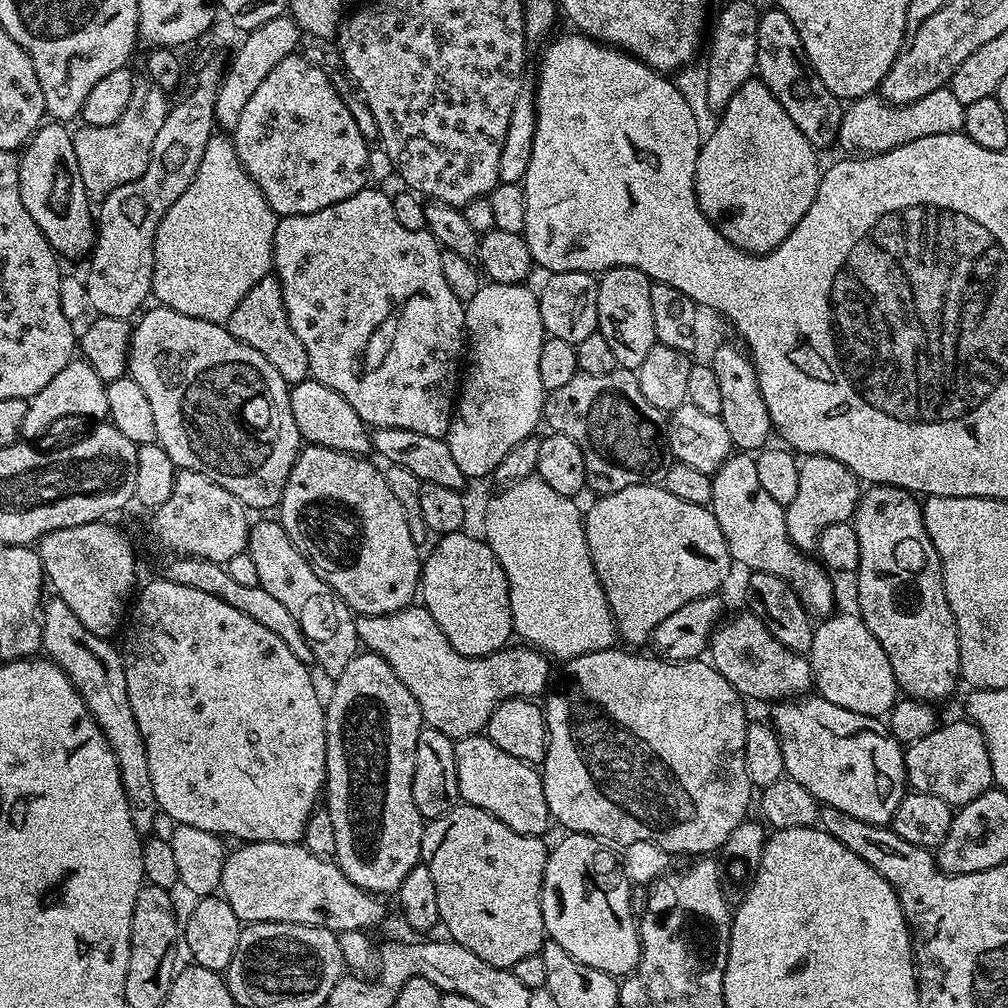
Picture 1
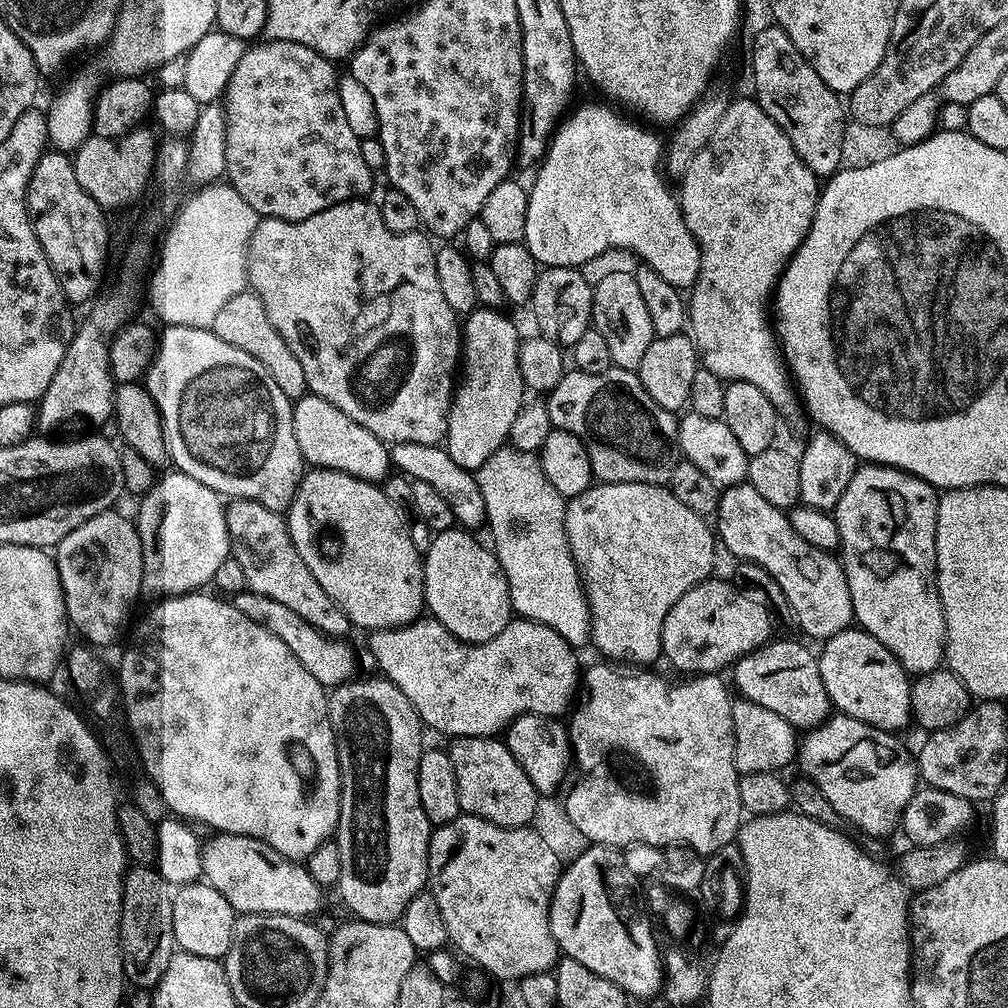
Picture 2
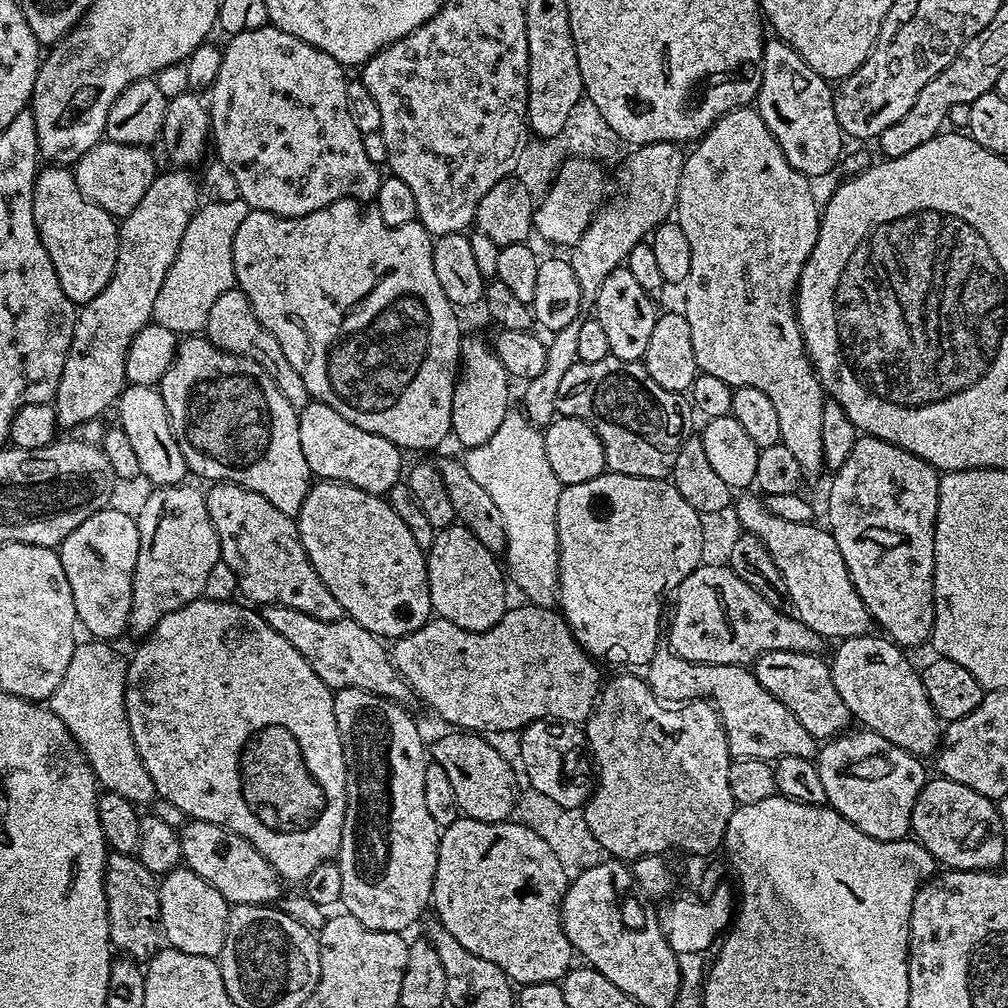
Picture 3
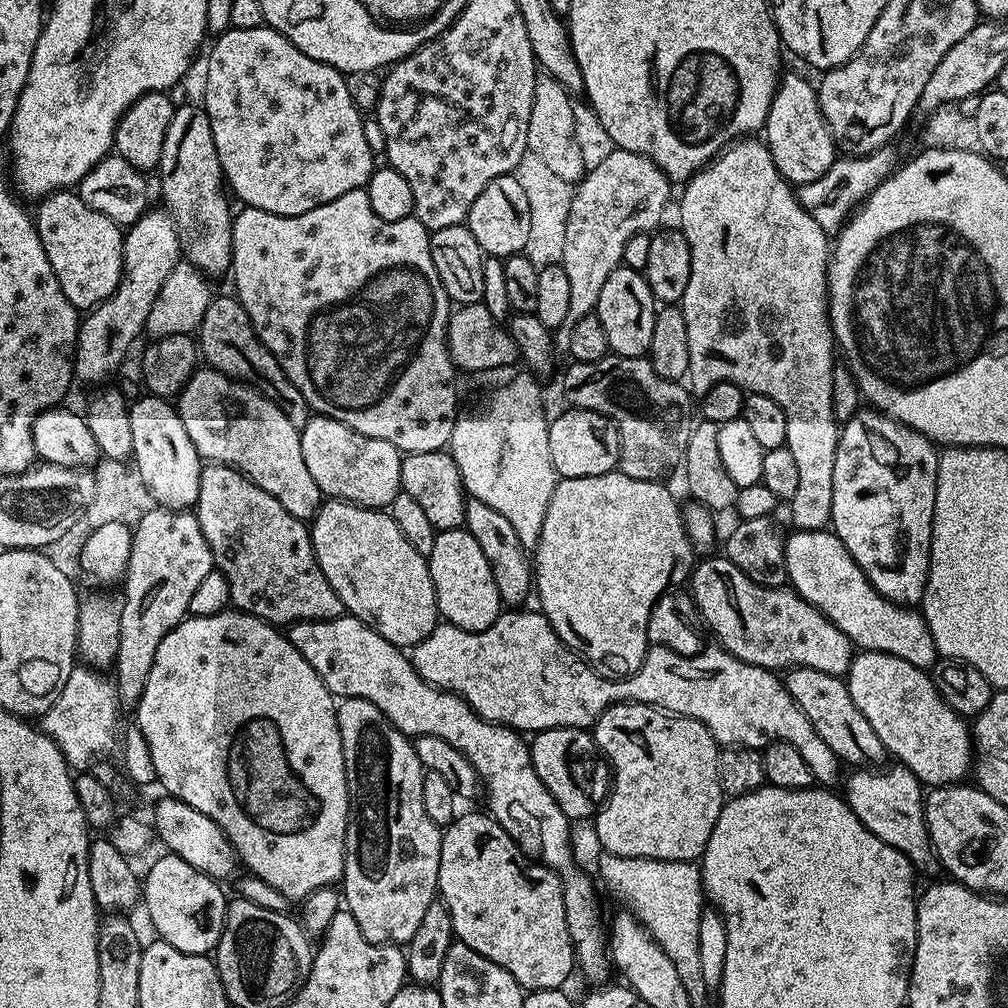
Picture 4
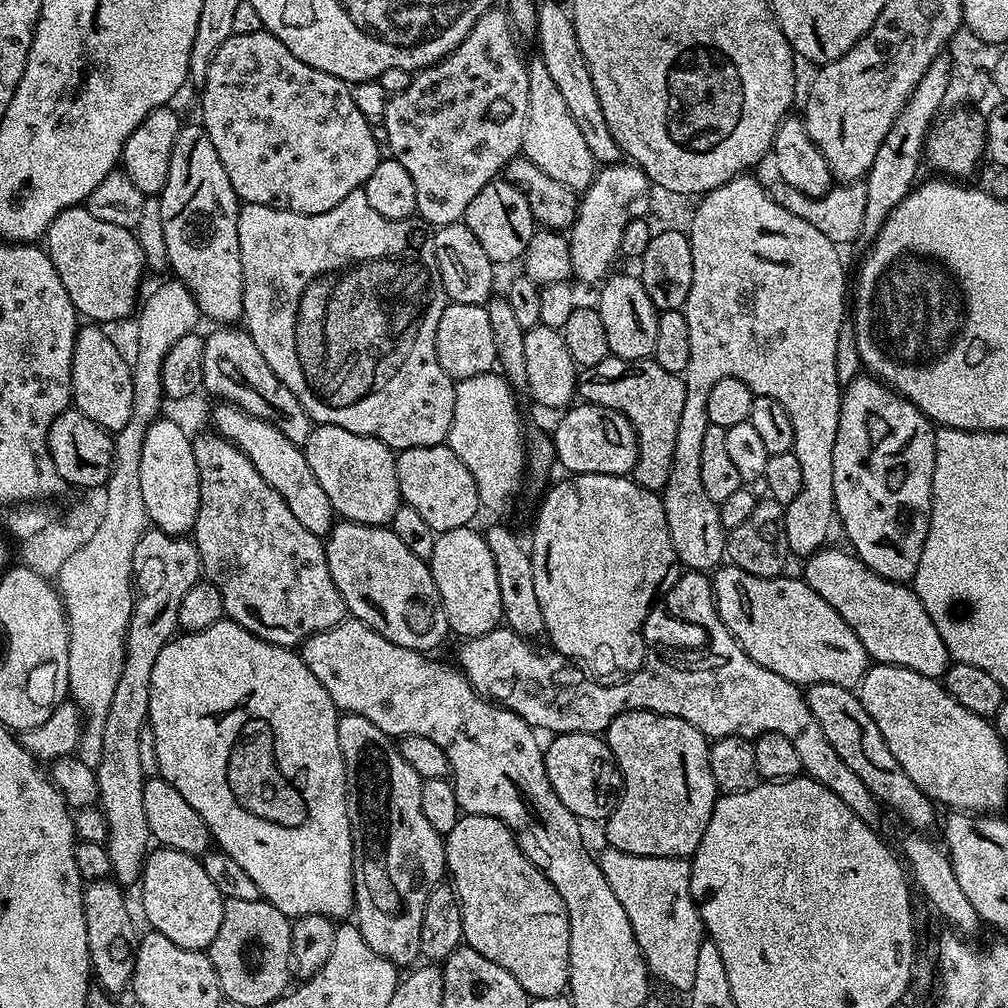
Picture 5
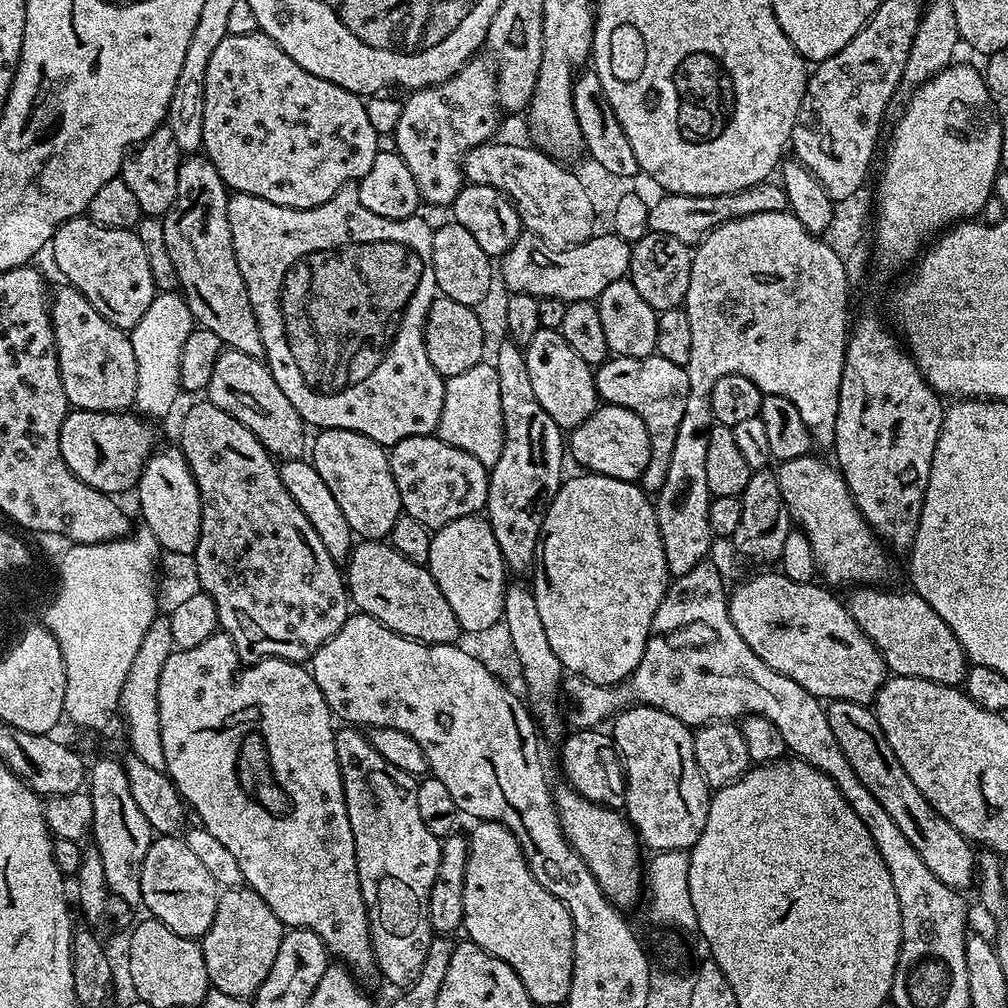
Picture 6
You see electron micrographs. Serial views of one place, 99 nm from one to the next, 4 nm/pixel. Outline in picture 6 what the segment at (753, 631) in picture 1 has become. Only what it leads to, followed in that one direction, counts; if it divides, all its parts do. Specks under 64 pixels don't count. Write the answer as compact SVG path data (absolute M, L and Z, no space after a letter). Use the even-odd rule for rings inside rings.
M833 700L827 709L830 730L834 730L834 738L838 738L842 754L846 754L850 766L854 766L854 774L858 774L862 786L866 786L866 790L878 798L882 810L894 818L898 830L910 838L910 846L918 850L918 855L922 857L922 862L926 862L930 874L957 890L965 890L971 884L973 887L978 876L978 856L973 845L961 832L954 830L954 826L950 826L950 822L946 822L946 818L934 810L934 806L930 806L922 790L914 786L910 774L902 770L898 754L890 750L890 742L886 742L882 726L878 726L875 711L871 707L845 700Z

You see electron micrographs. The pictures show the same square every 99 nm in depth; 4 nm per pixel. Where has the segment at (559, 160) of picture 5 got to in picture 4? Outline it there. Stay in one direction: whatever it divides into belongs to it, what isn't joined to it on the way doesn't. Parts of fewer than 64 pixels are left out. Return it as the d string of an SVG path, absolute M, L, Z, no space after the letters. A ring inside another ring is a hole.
M545 72L539 73L535 80L534 102L531 103L530 121L527 126L527 144L529 151L538 154L562 181L576 184L583 179L587 168L575 140L571 95Z

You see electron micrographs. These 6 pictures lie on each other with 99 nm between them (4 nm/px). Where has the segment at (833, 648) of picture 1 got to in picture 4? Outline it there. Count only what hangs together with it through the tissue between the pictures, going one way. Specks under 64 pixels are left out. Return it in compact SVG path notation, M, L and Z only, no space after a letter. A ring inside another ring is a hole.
M857 651L852 657L852 665L848 667L846 683L850 690L850 698L854 698L854 706L862 710L866 722L874 726L874 734L882 738L889 757L897 756L899 763L909 768L920 779L921 785L939 786L941 784L959 784L969 775L974 764L974 741L965 717L956 713L953 708L938 694L931 675L918 666L910 666L910 662L902 662L902 658L894 658L894 654L881 652Z

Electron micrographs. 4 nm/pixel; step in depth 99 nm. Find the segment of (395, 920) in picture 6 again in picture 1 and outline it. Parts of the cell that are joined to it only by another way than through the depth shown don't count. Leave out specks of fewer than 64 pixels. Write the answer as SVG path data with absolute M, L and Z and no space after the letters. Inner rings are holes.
M364 650L361 651L342 670L340 676L335 677L332 693L327 693L326 707L324 709L324 725L326 726L326 770L328 778L326 781L326 807L330 814L330 822L334 822L334 846L336 847L335 863L340 865L342 874L354 882L354 886L364 889L365 892L373 894L385 894L384 892L399 893L402 880L410 870L414 870L416 864L421 863L420 847L422 846L422 834L424 833L425 819L421 816L418 806L414 806L414 750L418 750L418 734L425 727L422 714L418 710L418 702L414 702L414 694L402 686L398 674L390 670L390 666L378 654Z

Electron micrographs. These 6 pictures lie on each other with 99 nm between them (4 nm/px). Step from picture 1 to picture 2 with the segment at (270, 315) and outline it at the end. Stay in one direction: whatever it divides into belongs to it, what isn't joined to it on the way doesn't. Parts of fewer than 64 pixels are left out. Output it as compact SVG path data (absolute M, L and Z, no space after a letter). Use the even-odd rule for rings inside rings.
M245 290L234 294L234 298L230 298L230 302L222 306L222 310L218 310L211 330L214 334L218 334L218 338L222 338L222 342L230 342L230 346L238 346L238 350L246 350L246 354L258 358L258 362L262 362L262 366L270 370L270 378L278 382L278 387L281 388L282 394L286 394L288 400L295 402L309 395L302 362L298 362L294 350L286 346L286 338L282 338L282 334L274 330L274 322L270 322L266 306L262 304L262 298L258 298L256 292Z

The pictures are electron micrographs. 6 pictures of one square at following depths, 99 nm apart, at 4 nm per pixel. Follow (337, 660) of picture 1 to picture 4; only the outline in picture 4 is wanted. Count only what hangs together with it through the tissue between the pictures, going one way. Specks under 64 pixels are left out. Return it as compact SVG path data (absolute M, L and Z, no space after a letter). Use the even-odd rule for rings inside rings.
M205 463L200 470L200 489L194 511L202 526L202 534L206 534L206 542L212 551L212 563L215 571L221 572L226 578L226 582L230 582L230 601L239 611L248 612L273 626L291 626L302 620L332 620L335 616L345 615L344 603L340 601L338 594L334 594L330 582L326 582L326 574L322 574L322 570L318 566L309 525L303 520L294 518L294 514L290 514L290 510L286 510L286 506L282 506L282 502L278 502L278 498L274 498L270 494L266 494L266 490L254 486L254 482L250 482L250 478L246 478L241 472L225 464Z

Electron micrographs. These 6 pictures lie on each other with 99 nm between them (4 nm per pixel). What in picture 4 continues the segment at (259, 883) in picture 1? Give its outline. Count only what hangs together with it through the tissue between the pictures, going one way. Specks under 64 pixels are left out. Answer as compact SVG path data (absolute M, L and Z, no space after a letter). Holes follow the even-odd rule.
M167 794L161 795L156 804L156 813L150 816L154 825L154 836L157 841L165 844L167 851L173 856L182 858L182 862L190 862L194 870L202 870L211 880L224 882L238 869L238 857L226 834L206 814L194 810L194 806L186 806L186 802Z

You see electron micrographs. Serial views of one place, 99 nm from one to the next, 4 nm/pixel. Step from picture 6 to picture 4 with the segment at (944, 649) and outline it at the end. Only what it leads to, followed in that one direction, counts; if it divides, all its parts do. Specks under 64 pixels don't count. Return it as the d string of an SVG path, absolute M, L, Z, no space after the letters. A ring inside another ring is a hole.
M789 531L784 542L784 561L792 591L830 618L857 649L894 654L894 658L902 658L902 662L925 670L936 663L938 653L934 638L923 615L915 607L895 604L878 594L835 532Z

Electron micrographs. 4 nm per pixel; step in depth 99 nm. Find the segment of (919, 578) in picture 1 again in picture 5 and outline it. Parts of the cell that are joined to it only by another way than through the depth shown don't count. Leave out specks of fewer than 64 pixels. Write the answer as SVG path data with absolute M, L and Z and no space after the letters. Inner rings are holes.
M871 374L858 375L846 385L840 398L838 438L834 438L836 516L852 543L851 551L882 578L908 582L918 570L930 526L935 457L936 428L918 406Z

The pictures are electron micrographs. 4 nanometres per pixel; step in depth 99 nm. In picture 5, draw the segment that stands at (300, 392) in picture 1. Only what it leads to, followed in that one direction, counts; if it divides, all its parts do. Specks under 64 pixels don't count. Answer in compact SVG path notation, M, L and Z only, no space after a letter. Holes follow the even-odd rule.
M316 424L302 447L310 470L314 470L314 478L318 478L326 498L330 498L333 513L340 520L391 525L394 510L398 510L402 503L393 449L373 436L354 434L333 424Z

